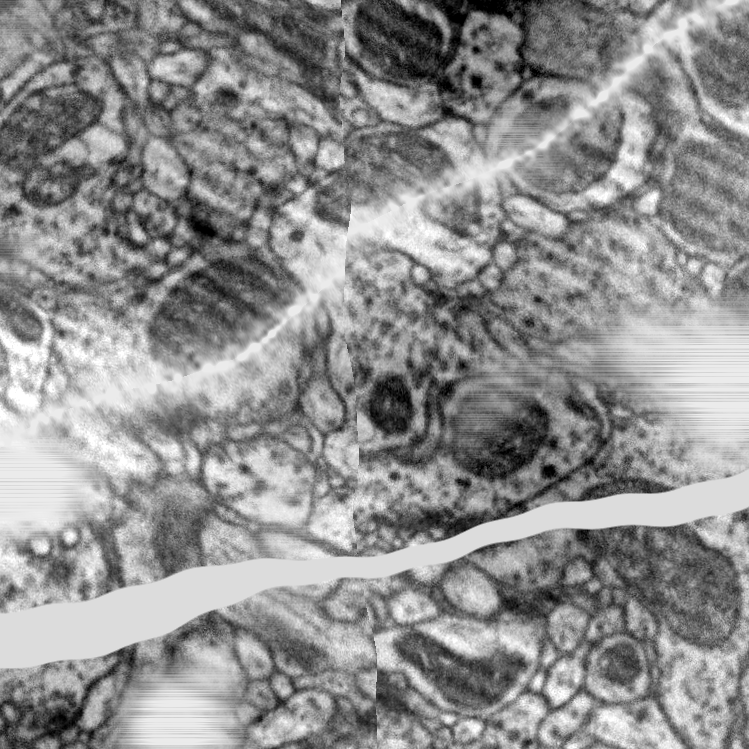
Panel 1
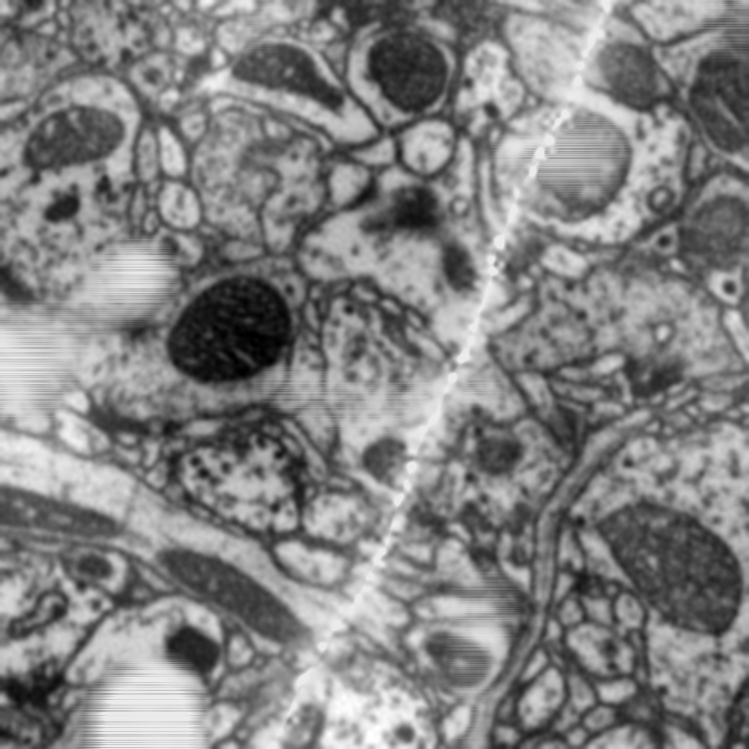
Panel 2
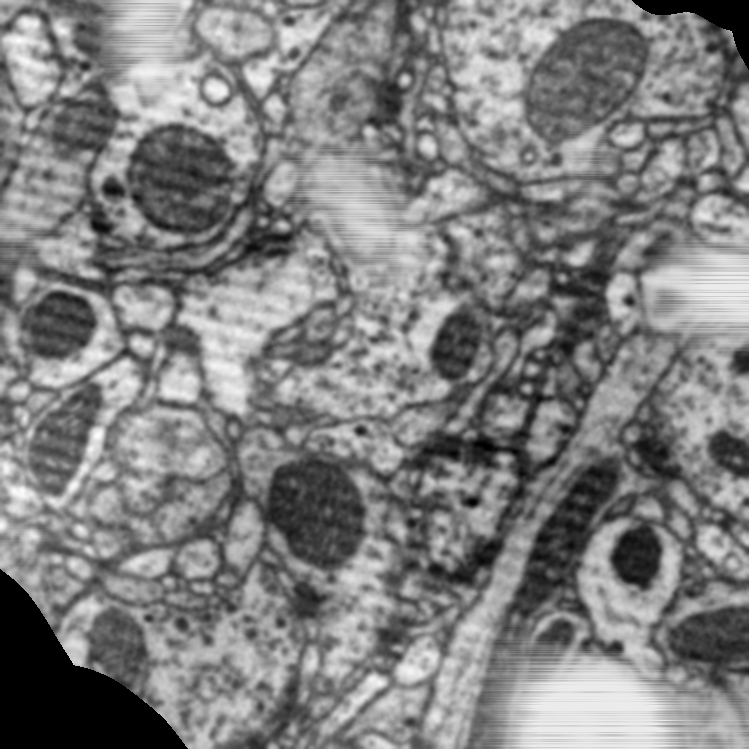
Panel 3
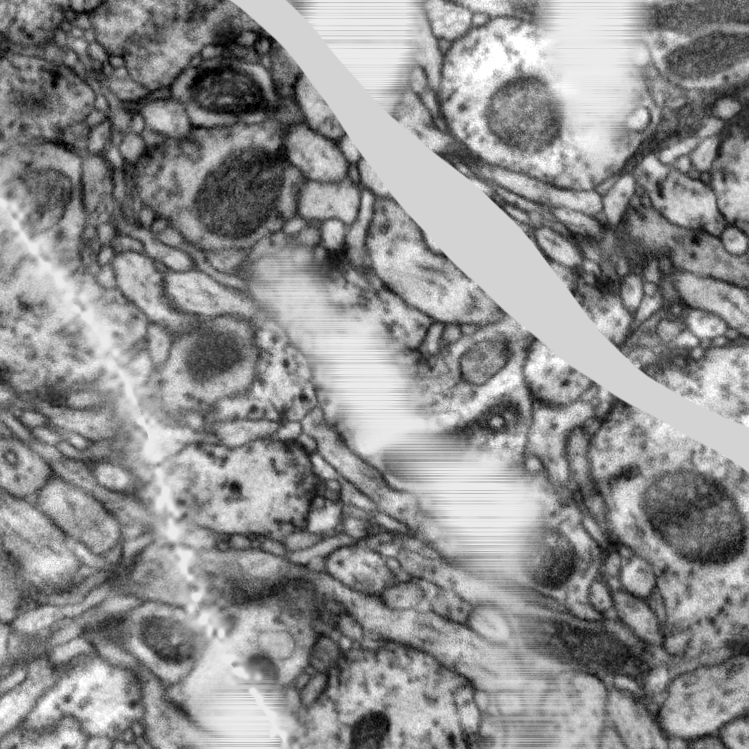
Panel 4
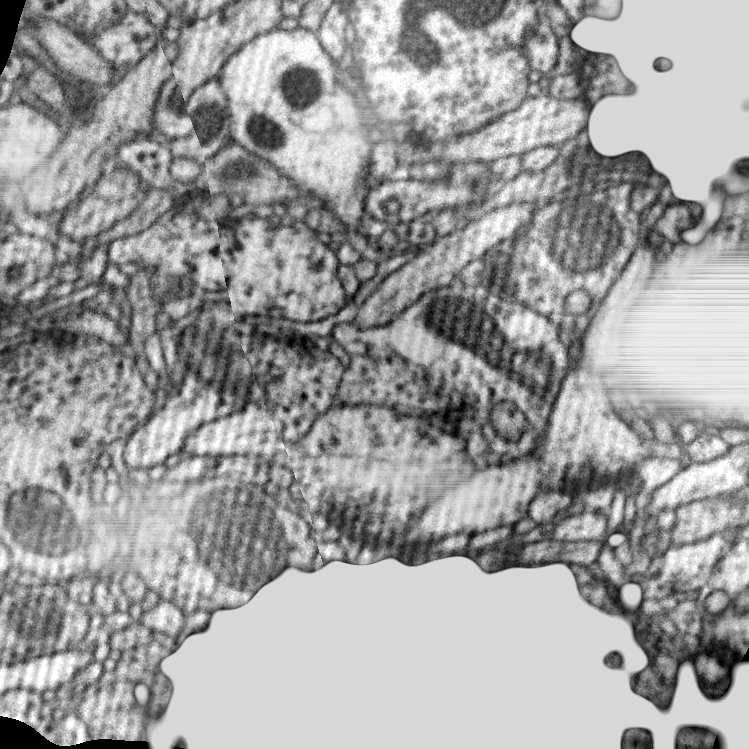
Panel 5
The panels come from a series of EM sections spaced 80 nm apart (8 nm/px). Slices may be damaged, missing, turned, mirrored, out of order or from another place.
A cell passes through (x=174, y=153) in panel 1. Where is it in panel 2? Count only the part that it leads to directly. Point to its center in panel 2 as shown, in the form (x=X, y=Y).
(x=179, y=205)

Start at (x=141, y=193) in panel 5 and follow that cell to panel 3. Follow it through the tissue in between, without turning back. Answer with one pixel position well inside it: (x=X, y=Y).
(x=397, y=711)

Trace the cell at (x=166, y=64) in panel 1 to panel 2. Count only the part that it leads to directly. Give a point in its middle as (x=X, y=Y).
(x=291, y=77)

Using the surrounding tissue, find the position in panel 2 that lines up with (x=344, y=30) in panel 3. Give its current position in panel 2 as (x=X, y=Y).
(x=724, y=326)

